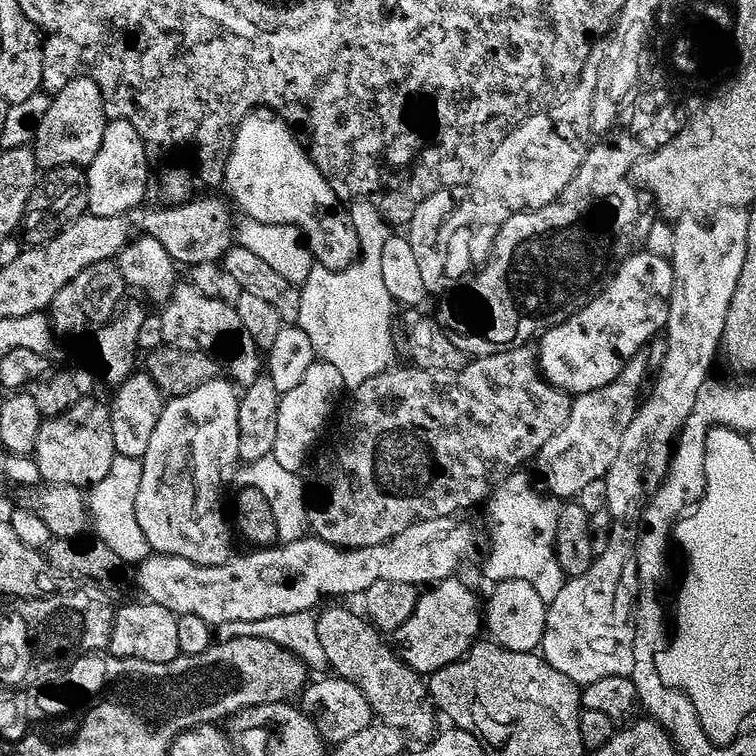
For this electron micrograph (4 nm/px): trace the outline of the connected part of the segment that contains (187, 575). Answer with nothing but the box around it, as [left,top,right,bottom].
[136,516,476,626]

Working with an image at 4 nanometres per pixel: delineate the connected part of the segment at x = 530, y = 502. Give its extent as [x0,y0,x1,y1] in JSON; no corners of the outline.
[484,470,566,601]

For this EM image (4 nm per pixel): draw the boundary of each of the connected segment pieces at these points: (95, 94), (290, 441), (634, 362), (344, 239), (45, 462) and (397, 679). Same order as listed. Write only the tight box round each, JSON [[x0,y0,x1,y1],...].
[[30,76,108,169],[273,359,345,473],[534,355,650,498],[222,106,360,271],[34,399,117,488],[317,606,438,747]]

